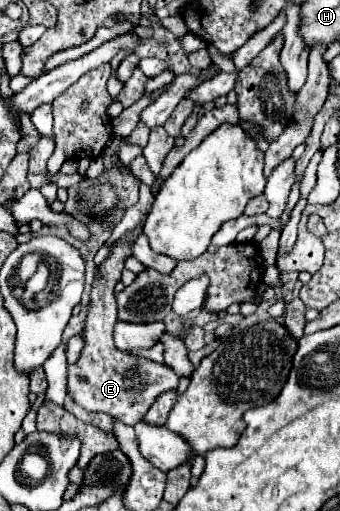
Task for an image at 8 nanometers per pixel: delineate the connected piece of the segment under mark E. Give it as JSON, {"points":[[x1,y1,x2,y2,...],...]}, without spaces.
{"points":[[136,226,134,230,126,232,120,240,116,240,114,246,110,248,108,258,96,268,88,314,82,328,84,348,76,364,68,366,68,394,72,394,72,398,82,408,90,412,106,412,112,418,124,422,126,426,136,426,146,416,150,406,156,402,158,394,178,388,178,376,172,370,166,370,166,364,158,366,158,362,150,362,146,358,114,350,112,340,112,328,116,324,114,286,120,282,124,262,128,256,132,256,132,244,140,236,142,228,144,226]]}

